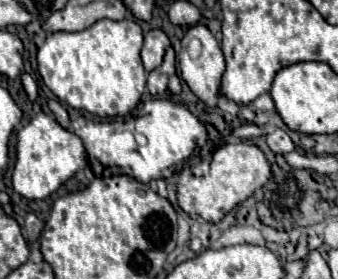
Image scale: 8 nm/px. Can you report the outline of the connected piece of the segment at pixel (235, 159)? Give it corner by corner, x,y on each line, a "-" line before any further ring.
249,142
224,143
218,146
213,152
212,160
202,166
202,160
195,166
185,167
178,176
178,206
186,212
186,214
196,214
202,216
206,222
218,224
234,206
238,206
242,200
246,200
248,196
252,196
258,188
262,188
268,180
270,180
270,162
266,160
264,152

